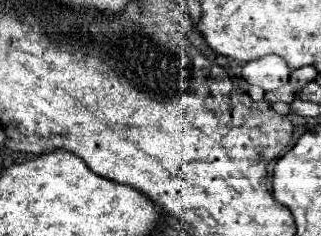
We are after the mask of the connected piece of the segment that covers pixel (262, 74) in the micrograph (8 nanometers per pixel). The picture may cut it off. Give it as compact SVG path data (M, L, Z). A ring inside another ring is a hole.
M265 56L243 66L243 80L263 88L265 92L279 90L283 84L287 84L289 74L291 68L277 56Z

